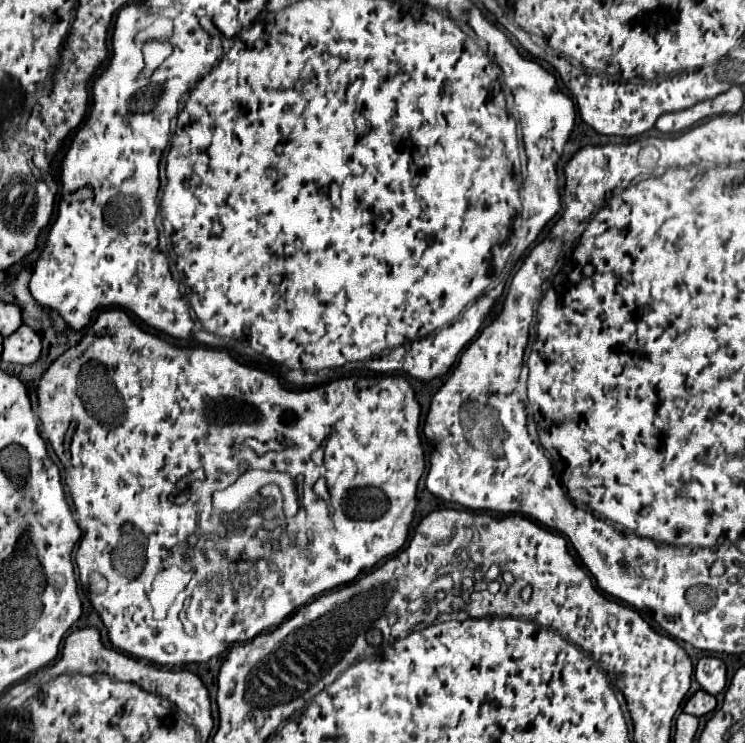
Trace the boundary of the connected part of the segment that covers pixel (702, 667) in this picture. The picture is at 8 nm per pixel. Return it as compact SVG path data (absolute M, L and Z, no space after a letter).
M701 657L695 667L697 683L711 695L717 695L727 685L727 669L725 663L717 657Z

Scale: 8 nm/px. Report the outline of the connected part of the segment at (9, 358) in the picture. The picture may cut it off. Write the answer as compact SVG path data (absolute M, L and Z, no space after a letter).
M21 323L21 327L13 335L7 335L3 339L1 359L7 363L29 365L29 363L37 361L39 353L41 353L41 339L25 323Z

